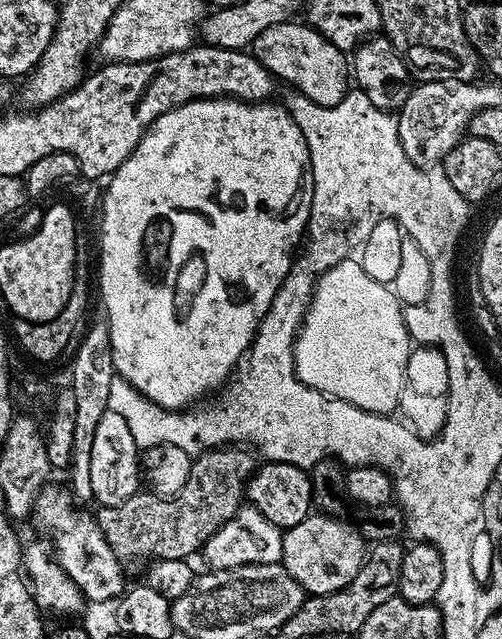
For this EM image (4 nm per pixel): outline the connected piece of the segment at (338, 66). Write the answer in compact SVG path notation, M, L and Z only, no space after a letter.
M290 20L283 24L271 24L271 28L255 36L251 53L257 57L259 64L263 64L263 68L269 70L274 79L281 81L282 78L283 81L290 82L296 93L307 96L320 106L337 106L351 89L346 55L304 21Z

